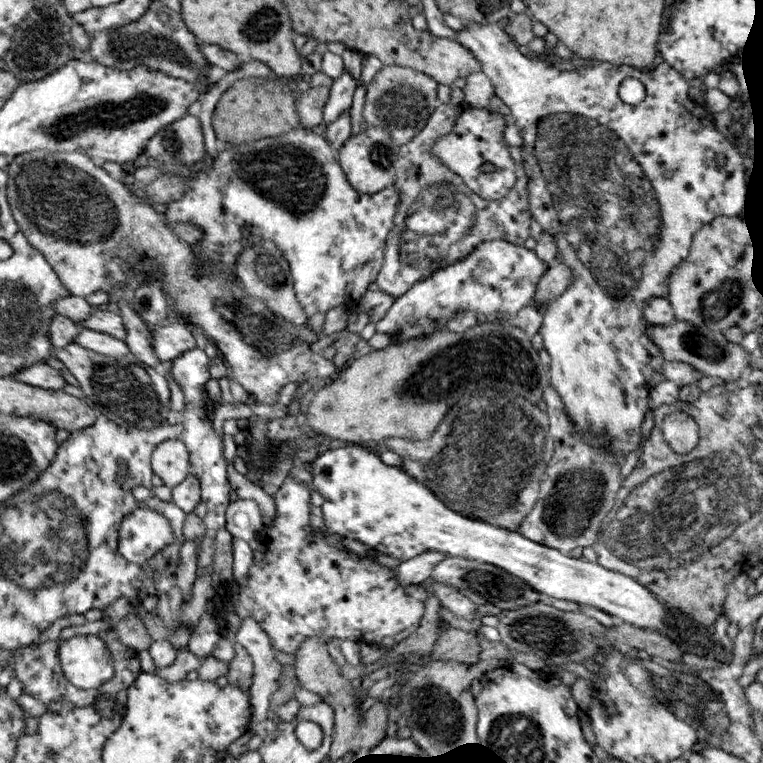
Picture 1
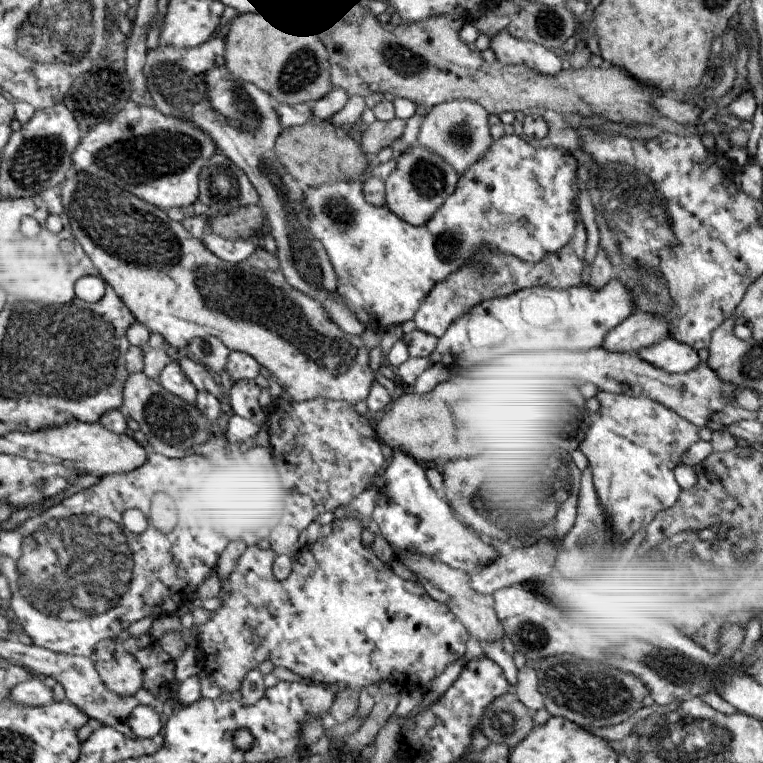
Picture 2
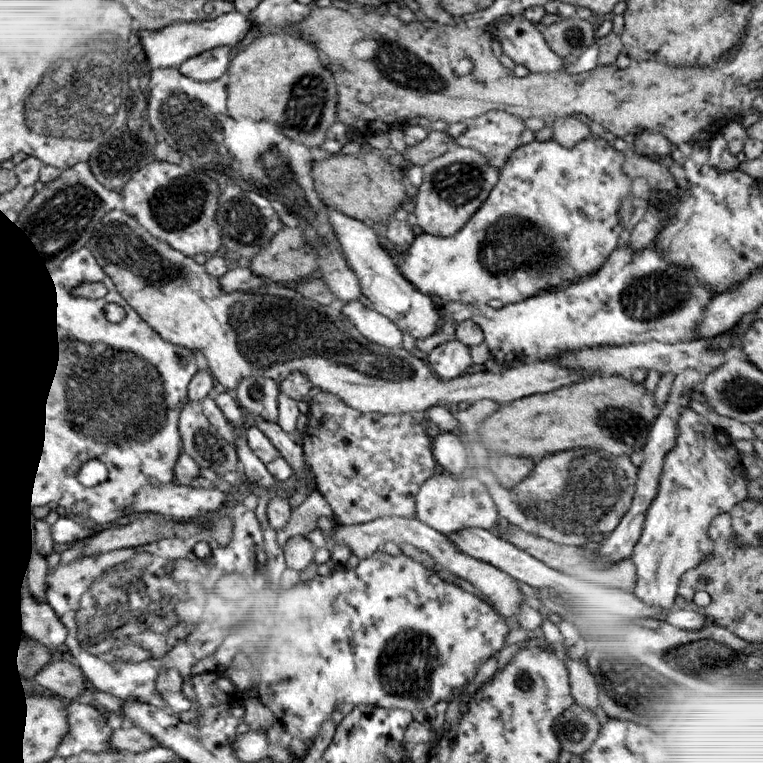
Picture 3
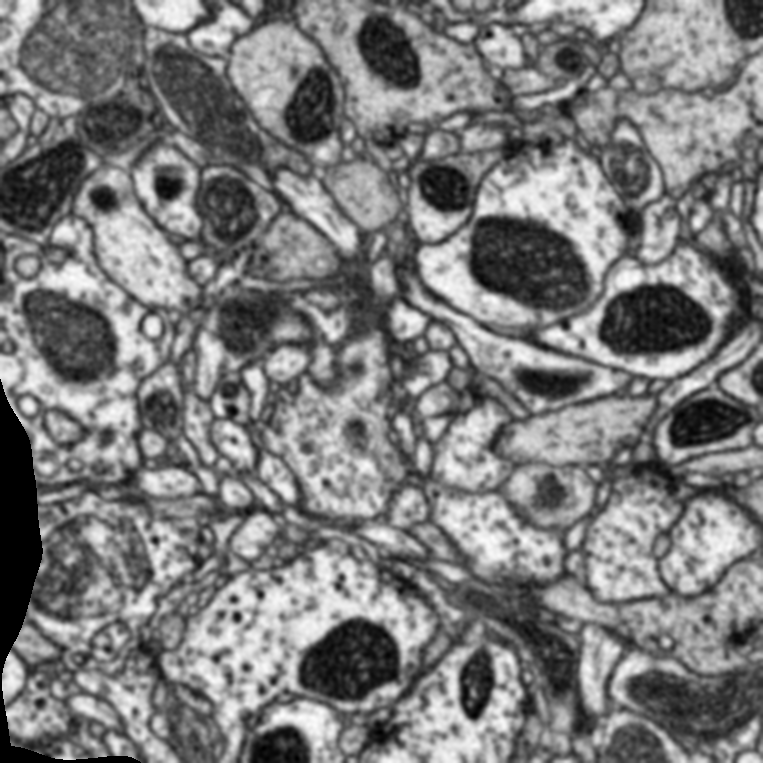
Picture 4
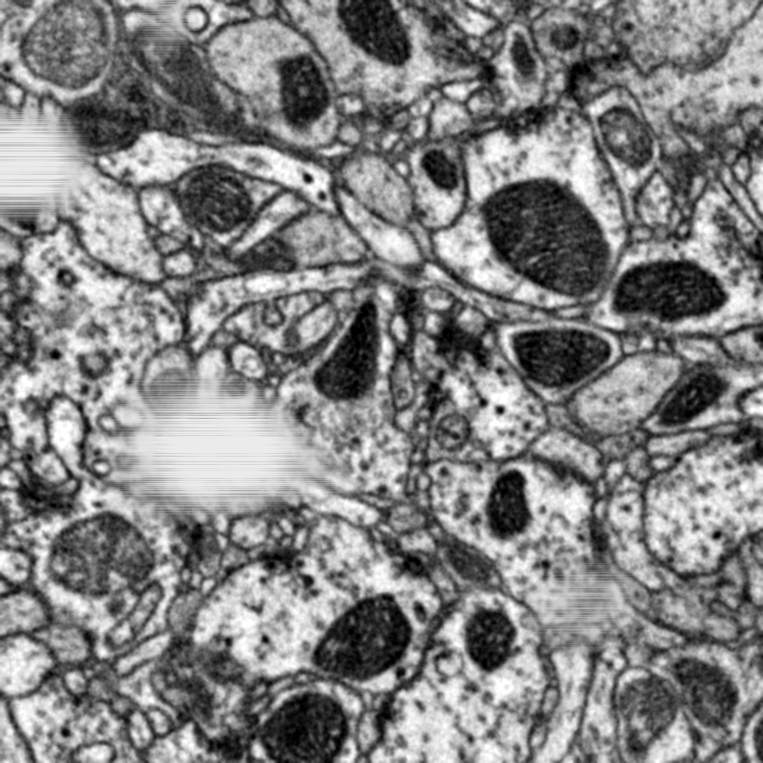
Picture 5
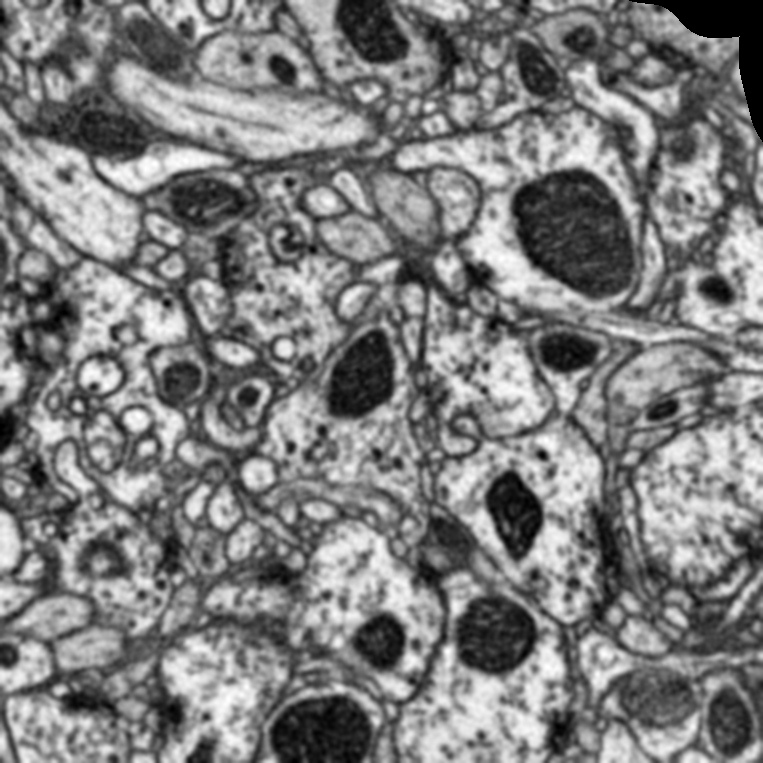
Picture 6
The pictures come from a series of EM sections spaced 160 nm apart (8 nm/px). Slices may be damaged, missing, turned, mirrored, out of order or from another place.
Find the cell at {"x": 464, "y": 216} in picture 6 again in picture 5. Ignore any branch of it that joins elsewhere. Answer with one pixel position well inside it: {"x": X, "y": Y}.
{"x": 439, "y": 187}

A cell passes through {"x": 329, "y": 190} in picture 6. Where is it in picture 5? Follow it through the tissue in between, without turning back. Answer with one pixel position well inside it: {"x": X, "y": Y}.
{"x": 286, "y": 206}

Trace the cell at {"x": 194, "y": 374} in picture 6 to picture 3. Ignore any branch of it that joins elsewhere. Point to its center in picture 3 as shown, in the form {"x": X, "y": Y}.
{"x": 198, "y": 439}

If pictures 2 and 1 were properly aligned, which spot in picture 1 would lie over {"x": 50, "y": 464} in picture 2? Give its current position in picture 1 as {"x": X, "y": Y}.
{"x": 13, "y": 430}

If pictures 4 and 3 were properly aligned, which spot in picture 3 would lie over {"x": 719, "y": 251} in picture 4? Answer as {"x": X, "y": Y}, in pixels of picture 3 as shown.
{"x": 734, "y": 213}

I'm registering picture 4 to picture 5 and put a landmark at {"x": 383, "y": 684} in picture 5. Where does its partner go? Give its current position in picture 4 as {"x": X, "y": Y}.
{"x": 373, "y": 703}

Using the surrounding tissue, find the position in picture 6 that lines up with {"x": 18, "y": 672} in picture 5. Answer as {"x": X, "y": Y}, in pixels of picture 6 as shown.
{"x": 1, "y": 680}

